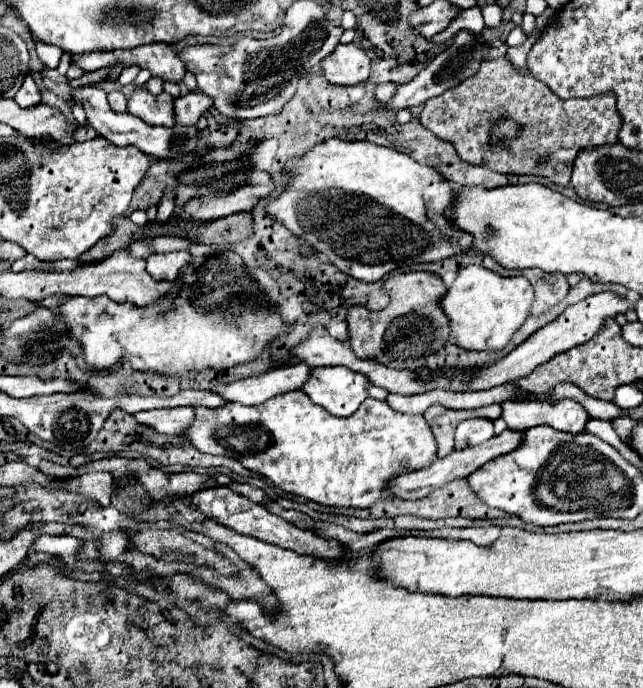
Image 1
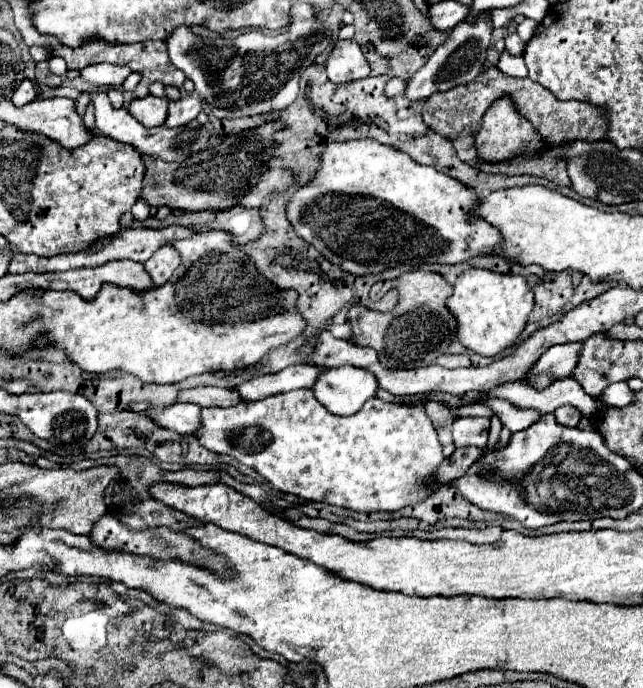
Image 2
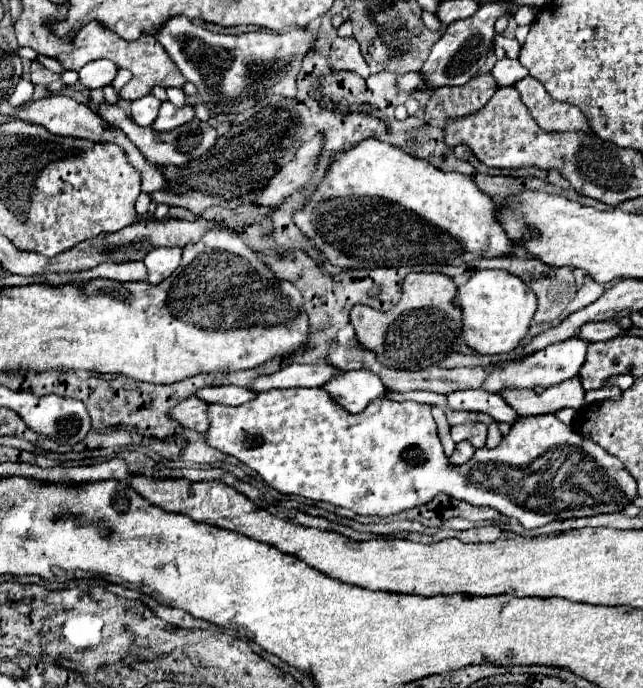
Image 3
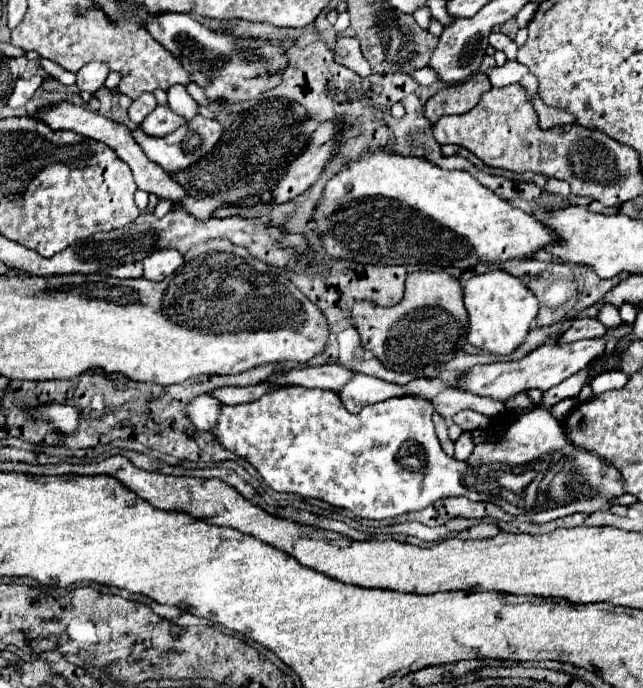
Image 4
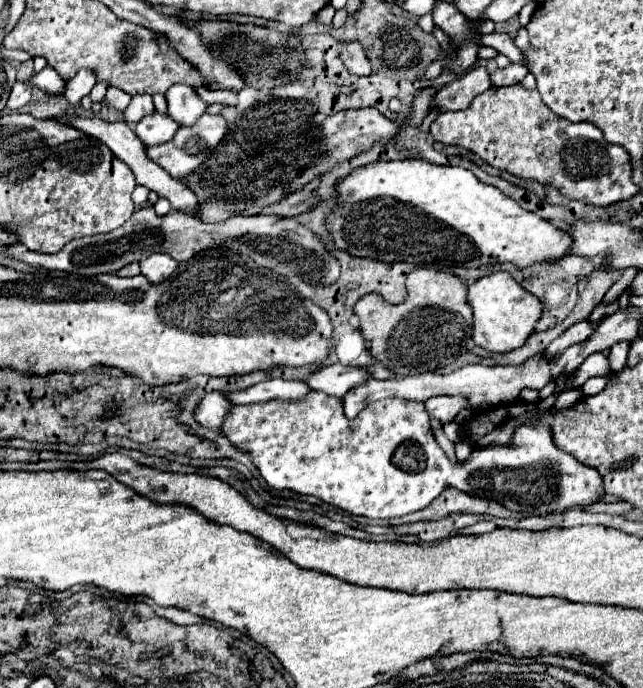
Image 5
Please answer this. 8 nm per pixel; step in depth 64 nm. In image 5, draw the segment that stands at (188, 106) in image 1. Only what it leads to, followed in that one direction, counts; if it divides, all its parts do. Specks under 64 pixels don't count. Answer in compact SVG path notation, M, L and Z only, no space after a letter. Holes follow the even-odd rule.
M152 112L136 124L136 136L142 138L146 146L156 146L172 140L178 128L180 124L176 124L176 120L172 120L168 114Z

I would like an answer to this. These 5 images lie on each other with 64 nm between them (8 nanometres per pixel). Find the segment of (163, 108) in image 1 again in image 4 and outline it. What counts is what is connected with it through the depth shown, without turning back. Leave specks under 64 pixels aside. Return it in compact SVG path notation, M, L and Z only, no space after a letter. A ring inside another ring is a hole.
M144 94L144 96L140 96L140 98L136 98L136 100L132 102L132 106L128 108L128 116L130 116L130 120L138 126L138 124L144 122L144 118L146 118L156 106L158 106L158 104L156 104L154 94Z

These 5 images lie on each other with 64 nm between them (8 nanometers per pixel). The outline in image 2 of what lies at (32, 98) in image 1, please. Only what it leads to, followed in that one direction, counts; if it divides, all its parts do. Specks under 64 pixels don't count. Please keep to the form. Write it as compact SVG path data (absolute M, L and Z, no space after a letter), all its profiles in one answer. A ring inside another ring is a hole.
M24 80L24 82L18 86L18 90L14 92L12 102L14 102L16 106L24 106L24 104L28 104L28 102L36 100L36 98L38 98L36 86L34 86L30 80Z

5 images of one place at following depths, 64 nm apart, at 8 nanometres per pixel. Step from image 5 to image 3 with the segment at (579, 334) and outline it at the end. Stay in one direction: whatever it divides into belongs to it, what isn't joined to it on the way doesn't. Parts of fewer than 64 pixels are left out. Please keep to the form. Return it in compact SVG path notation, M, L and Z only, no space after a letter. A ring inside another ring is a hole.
M608 322L608 324L584 324L584 328L580 330L580 338L590 340L590 342L598 342L598 340L612 340L616 336L624 336L624 328L616 322Z

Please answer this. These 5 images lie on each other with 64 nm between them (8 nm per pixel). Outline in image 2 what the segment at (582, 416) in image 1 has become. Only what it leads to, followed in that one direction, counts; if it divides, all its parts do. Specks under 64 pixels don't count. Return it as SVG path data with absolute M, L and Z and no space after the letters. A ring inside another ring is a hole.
M488 398L482 404L490 406L494 410L494 414L502 420L502 424L512 432L526 430L526 428L530 428L534 422L538 422L542 418L542 412L528 410L528 408L516 408L514 404L508 404L506 400ZM570 404L556 408L552 414L554 414L556 422L558 422L560 426L566 426L566 428L578 428L578 424L580 424L580 420L582 420L582 412L576 410L576 408L570 406Z

